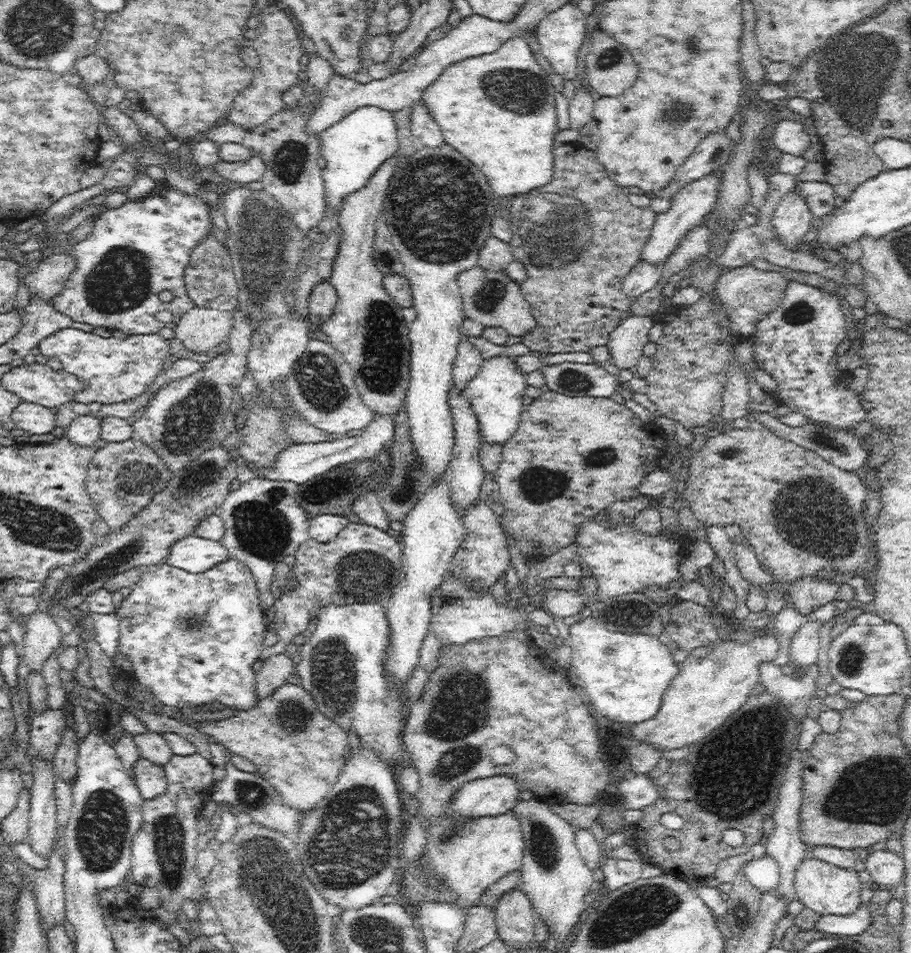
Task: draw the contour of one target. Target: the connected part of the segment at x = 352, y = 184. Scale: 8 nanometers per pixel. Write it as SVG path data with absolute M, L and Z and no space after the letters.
M371 105L355 109L349 116L320 133L319 138L326 209L333 208L337 213L347 195L365 188L375 170L399 149L393 113Z

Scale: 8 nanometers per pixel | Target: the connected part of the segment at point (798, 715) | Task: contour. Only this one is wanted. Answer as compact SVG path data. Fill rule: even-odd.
M773 662L759 666L759 682L788 709L794 720L801 723L807 717L810 699L816 695L815 684L819 677L819 666L815 663L797 680L786 675L784 670Z

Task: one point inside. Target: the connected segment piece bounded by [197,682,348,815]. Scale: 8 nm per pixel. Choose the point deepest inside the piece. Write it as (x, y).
(295, 747)

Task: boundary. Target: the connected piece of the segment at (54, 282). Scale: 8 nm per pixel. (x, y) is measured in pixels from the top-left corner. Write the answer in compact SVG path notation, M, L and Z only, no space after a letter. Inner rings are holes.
M54 253L25 274L25 285L33 296L50 303L64 290L68 278L76 268L76 259L70 254Z

